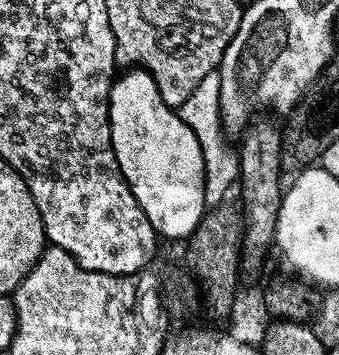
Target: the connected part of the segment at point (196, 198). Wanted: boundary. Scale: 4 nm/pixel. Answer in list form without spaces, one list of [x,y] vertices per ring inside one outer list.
[[[128,69],[124,76],[117,78],[112,84],[112,92],[108,95],[108,116],[112,130],[112,148],[118,157],[120,172],[134,193],[142,213],[156,230],[157,236],[168,239],[187,240],[193,229],[200,224],[204,216],[204,177],[206,164],[204,150],[198,145],[198,137],[180,120],[173,108],[167,107],[158,93],[158,85],[154,85],[154,77],[143,69]]]

